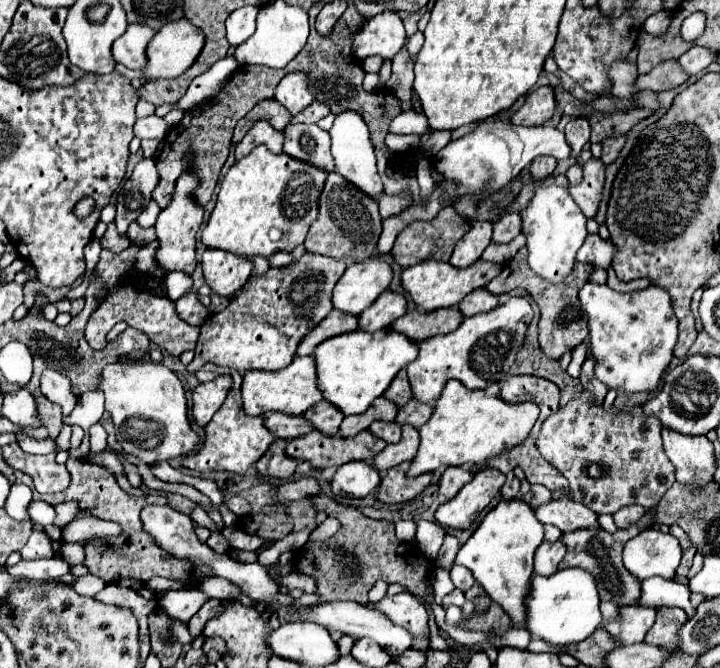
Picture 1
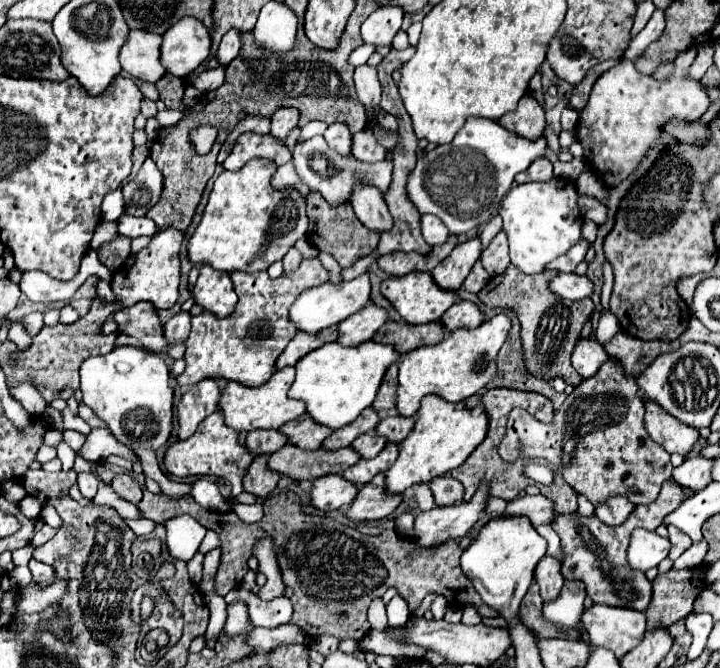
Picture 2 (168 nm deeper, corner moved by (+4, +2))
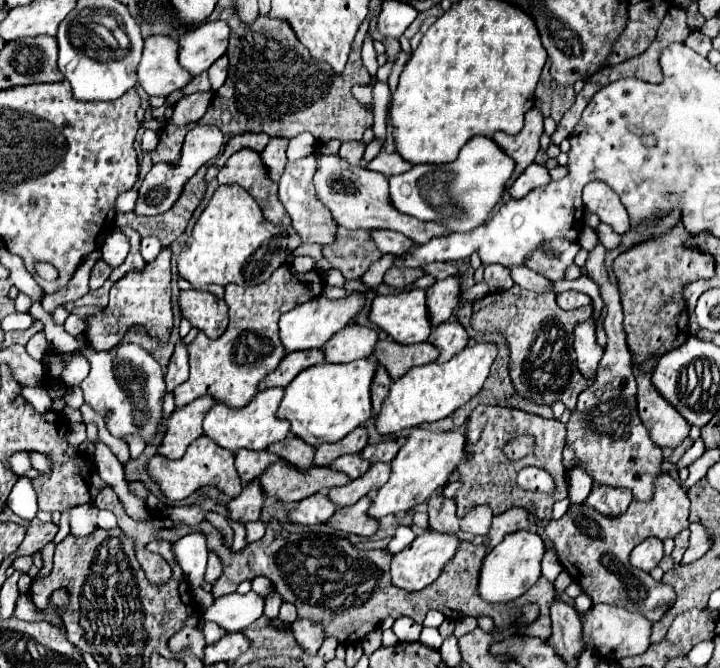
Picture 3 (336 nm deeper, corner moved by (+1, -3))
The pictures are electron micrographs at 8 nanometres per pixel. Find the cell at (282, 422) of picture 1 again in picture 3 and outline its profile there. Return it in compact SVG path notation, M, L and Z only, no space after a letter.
M238 450L236 452L236 472L240 474L242 484L248 484L252 480L256 480L270 464L274 464L278 458L276 454L270 454L266 450Z

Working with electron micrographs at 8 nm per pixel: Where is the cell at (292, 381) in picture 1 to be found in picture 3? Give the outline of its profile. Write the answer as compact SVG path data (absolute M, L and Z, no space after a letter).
M268 388L264 392L258 392L250 404L246 404L240 410L230 410L224 404L214 404L210 408L210 412L204 418L202 430L204 436L212 438L218 446L224 446L230 452L238 452L242 448L248 450L264 450L274 442L280 442L286 438L286 434L290 432L288 422L286 420L278 420L276 418L276 408L280 406L284 390L282 388Z

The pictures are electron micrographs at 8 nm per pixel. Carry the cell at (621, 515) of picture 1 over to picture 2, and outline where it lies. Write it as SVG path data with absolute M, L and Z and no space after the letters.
M613 497L605 505L597 507L595 511L597 511L597 517L605 525L617 527L617 525L623 525L627 521L627 517L631 515L633 509L635 509L635 505L629 499L625 499L625 497Z

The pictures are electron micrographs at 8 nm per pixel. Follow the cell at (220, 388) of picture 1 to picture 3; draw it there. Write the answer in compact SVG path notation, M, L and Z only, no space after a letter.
M202 396L196 402L174 410L166 422L166 432L158 446L158 454L168 460L178 460L184 456L186 448L202 434L202 420L212 404L212 398Z

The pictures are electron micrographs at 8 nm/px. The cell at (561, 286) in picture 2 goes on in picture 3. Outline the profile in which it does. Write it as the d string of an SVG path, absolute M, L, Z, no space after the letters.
M512 266L512 268L508 268L508 270L510 270L512 280L514 280L518 286L526 288L526 290L532 290L532 292L548 292L548 290L552 290L552 288L550 288L552 282L550 282L548 278L542 278L540 274L528 270L526 266Z

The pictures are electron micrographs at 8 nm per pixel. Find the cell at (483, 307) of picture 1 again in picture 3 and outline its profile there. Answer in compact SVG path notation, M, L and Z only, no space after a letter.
M450 320L450 322L436 326L432 330L432 334L428 336L428 342L432 342L432 346L436 346L440 350L440 356L436 362L442 364L466 348L468 334L458 320Z

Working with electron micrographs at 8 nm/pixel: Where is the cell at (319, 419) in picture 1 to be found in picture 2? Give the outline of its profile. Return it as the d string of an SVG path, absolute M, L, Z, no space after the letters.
M303 413L301 417L285 423L281 431L289 437L291 443L307 451L319 449L323 439L333 433L331 429L325 429L325 425L313 425L313 421L309 421L309 413Z

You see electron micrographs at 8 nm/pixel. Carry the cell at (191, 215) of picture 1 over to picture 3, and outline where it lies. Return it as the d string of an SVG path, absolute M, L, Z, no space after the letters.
M162 248L158 258L154 262L148 262L142 272L128 272L122 280L118 280L110 290L110 304L100 314L88 318L86 322L88 322L86 340L96 352L118 346L124 334L134 326L146 328L148 336L152 336L160 344L168 344L172 332L170 248Z

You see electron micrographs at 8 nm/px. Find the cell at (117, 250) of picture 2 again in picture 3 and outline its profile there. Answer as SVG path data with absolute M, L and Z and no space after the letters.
M102 260L96 262L96 266L92 268L92 274L90 274L90 290L100 288L108 280L110 272L112 272L112 268L106 266L106 262L102 262Z

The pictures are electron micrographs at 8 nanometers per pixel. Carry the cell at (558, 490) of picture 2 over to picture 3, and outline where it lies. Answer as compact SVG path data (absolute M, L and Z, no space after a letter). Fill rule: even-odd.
M478 406L470 414L466 422L466 446L468 446L468 458L460 462L458 466L458 476L460 482L452 482L444 488L444 496L456 500L458 506L458 516L462 518L472 506L488 504L494 514L502 514L510 508L524 508L530 510L530 514L538 516L540 520L552 518L552 504L556 500L562 500L568 496L566 488L566 472L562 466L562 448L566 444L566 426L560 424L558 420L546 420L522 410L512 410L512 408L500 408L500 406ZM518 436L532 436L538 446L538 460L540 468L550 472L554 478L554 492L552 494L540 494L540 492L530 492L522 490L516 484L518 476L518 464L510 464L510 460L504 454L504 446L518 438Z

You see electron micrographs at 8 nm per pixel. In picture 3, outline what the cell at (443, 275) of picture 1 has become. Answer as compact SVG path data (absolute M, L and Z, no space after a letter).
M414 288L410 292L398 292L386 296L376 296L368 320L392 336L398 344L426 342L432 332L432 325L426 310L426 290Z

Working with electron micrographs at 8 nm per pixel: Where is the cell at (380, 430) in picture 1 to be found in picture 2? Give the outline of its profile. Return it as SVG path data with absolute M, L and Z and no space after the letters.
M363 433L361 437L357 437L357 439L351 443L351 447L353 447L355 451L359 451L361 457L365 457L365 459L375 457L385 445L387 445L385 437L377 437L377 433Z

